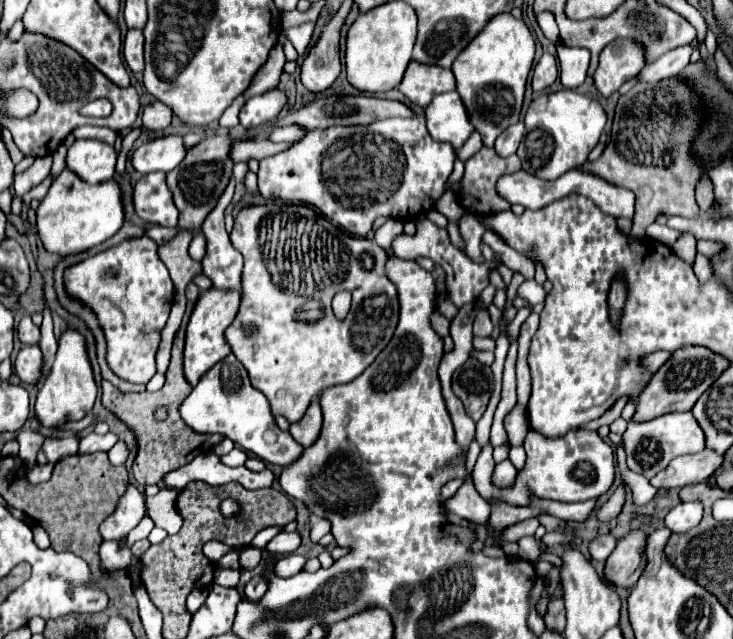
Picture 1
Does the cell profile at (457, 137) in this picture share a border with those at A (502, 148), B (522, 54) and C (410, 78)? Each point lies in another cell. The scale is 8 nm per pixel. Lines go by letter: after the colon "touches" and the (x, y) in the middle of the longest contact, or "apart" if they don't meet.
A: apart
B: touches (466, 109)
C: touches (439, 93)

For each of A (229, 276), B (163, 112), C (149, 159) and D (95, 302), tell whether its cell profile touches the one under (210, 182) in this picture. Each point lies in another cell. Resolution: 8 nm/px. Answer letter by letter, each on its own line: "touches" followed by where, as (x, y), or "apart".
A: touches (215, 203)
B: apart
C: touches (177, 163)
D: touches (152, 239)

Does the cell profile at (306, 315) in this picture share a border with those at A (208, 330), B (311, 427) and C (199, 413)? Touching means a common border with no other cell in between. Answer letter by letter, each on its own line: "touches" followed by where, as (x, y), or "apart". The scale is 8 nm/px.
A: touches (231, 323)
B: touches (305, 411)
C: touches (254, 386)

